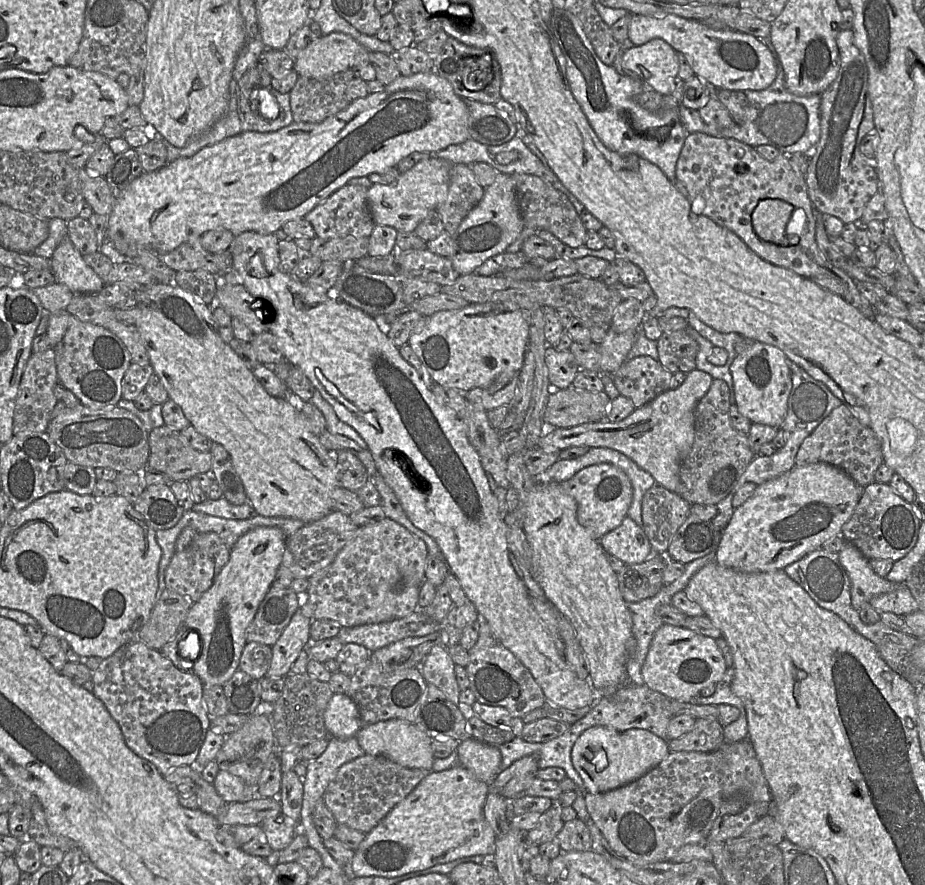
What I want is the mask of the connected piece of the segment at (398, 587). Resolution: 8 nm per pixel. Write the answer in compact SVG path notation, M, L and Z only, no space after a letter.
M385 517L358 528L353 539L326 568L311 576L302 603L314 607L314 619L331 619L342 627L376 624L406 617L418 610L428 551L422 539Z

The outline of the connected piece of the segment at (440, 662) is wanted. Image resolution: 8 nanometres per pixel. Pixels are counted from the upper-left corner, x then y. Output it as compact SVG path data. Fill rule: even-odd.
M436 645L422 660L419 670L428 684L436 686L452 703L459 705L461 690L456 681L454 666L447 648Z

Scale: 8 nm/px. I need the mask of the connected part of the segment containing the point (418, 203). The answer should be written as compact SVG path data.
M431 157L416 163L390 184L372 184L367 199L374 223L391 226L397 231L413 232L430 211L446 200L451 166L444 159Z

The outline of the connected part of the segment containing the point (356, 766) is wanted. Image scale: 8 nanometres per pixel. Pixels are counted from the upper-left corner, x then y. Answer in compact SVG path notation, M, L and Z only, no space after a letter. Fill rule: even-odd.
M364 755L343 764L326 788L323 801L338 824L368 834L427 776L429 771L403 767L384 756Z

